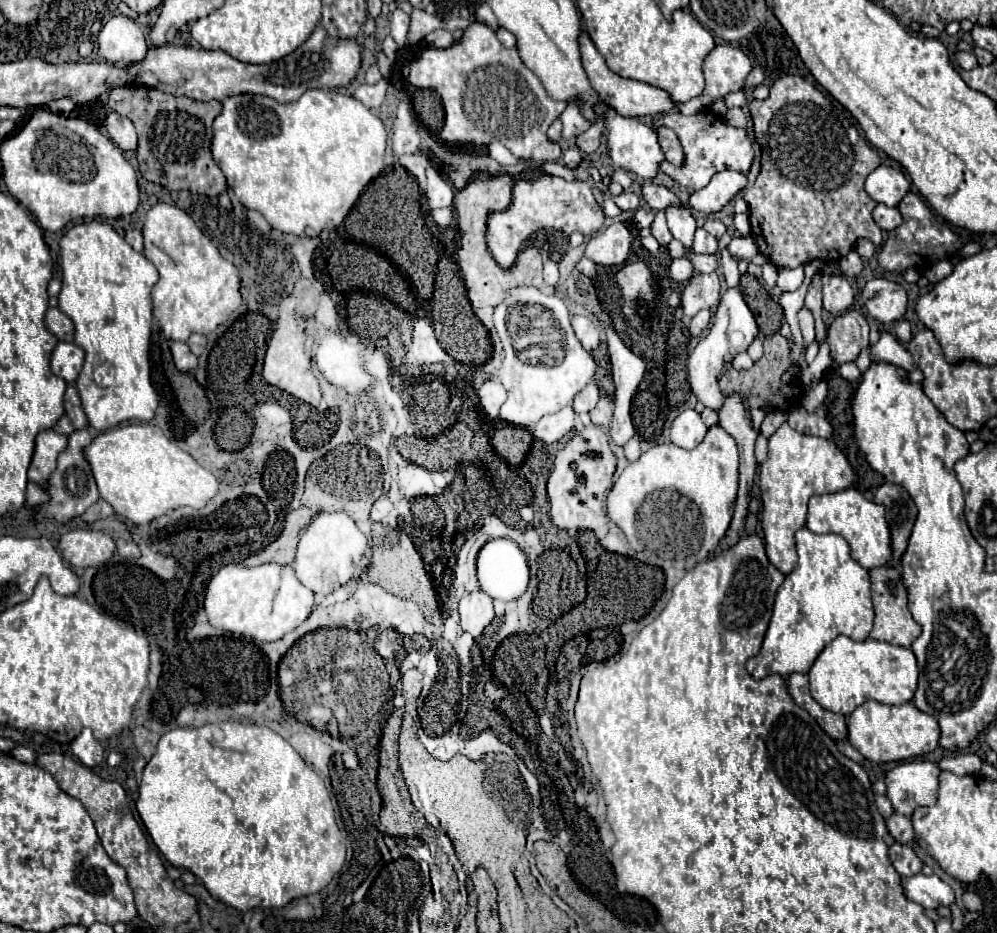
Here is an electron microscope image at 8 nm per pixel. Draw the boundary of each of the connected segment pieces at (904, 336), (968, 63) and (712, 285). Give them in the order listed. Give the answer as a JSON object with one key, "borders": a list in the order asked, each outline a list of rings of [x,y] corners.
{"borders":[[[[900,320],[896,323],[894,334],[903,342],[908,343],[912,338],[911,326],[907,320]]],[[[957,52],[955,60],[957,60],[959,66],[965,68],[965,70],[973,70],[973,68],[977,66],[977,58],[975,58],[973,52]]],[[[717,272],[701,274],[689,286],[685,286],[681,296],[681,308],[687,318],[693,318],[699,310],[717,306],[721,298],[721,280]]]]}

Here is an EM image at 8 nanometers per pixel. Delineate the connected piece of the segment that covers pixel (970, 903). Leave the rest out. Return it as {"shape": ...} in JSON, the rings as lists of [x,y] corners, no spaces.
{"shape":[[[967,890],[962,899],[964,906],[967,906],[967,910],[981,910],[981,898],[977,893]]]}

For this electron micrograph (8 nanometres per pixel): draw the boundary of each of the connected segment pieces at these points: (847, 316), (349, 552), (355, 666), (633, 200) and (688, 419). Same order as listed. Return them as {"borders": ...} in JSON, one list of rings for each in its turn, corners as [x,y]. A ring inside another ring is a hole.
{"borders":[[[[855,310],[839,314],[827,330],[827,344],[835,362],[853,362],[869,346],[869,324],[865,316]]],[[[345,512],[317,514],[299,540],[293,568],[299,582],[307,586],[311,592],[331,592],[355,574],[365,550],[367,538],[359,532],[355,522]]],[[[321,628],[315,632],[305,634],[299,638],[291,650],[283,656],[279,662],[279,694],[281,702],[287,714],[297,718],[299,722],[319,726],[327,730],[327,718],[329,710],[333,718],[329,718],[329,724],[339,724],[339,736],[345,744],[353,746],[359,756],[359,766],[367,770],[369,778],[377,776],[379,768],[379,738],[381,730],[385,726],[385,720],[393,712],[393,702],[391,702],[391,692],[389,692],[389,674],[385,670],[383,658],[369,646],[359,632],[347,630],[347,628]]],[[[623,192],[619,196],[611,196],[622,211],[635,211],[639,207],[639,196],[633,192]]],[[[695,410],[681,412],[671,424],[671,442],[681,448],[695,448],[707,434],[707,426]]]]}

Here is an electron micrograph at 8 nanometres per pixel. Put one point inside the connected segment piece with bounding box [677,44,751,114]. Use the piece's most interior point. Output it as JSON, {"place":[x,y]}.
{"place":[725,69]}

